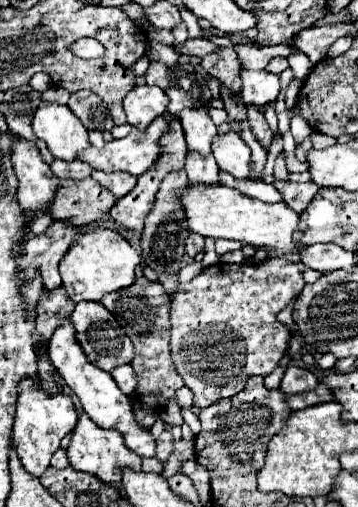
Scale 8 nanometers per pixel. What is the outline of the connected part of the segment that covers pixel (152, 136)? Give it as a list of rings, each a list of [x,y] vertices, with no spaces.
[[[162,115],[162,117],[156,117],[148,127],[146,131],[140,131],[140,129],[132,129],[124,139],[114,139],[110,143],[106,143],[102,149],[96,149],[96,147],[90,147],[82,153],[78,153],[78,159],[80,161],[86,161],[88,165],[92,165],[94,169],[100,169],[100,171],[128,171],[132,175],[142,175],[146,173],[160,157],[162,153],[162,145],[160,145],[160,137],[166,133],[168,129],[168,115]]]

